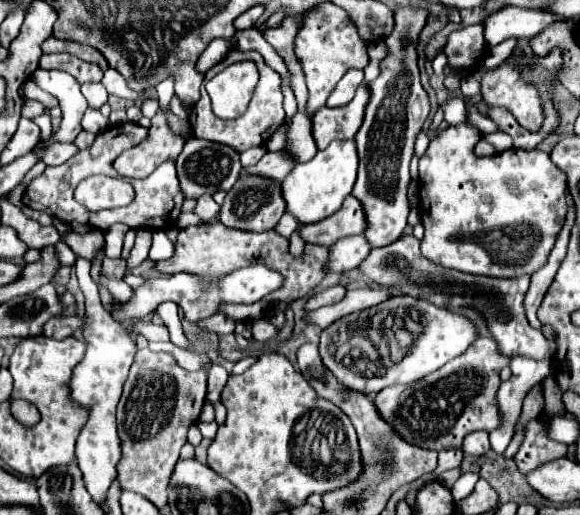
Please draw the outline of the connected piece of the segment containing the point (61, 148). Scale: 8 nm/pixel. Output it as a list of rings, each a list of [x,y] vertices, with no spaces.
[[[54,143],[54,145],[48,145],[48,149],[40,149],[40,155],[46,165],[62,165],[78,151],[80,149],[74,143]]]

